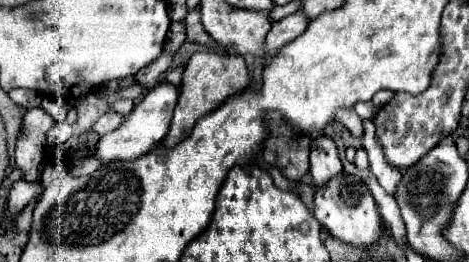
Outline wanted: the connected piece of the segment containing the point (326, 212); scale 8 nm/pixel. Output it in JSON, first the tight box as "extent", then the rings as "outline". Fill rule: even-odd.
{"extent":[313,172,383,246],"outline":[[[341,172],[339,176],[331,178],[323,188],[315,188],[313,194],[313,202],[315,202],[315,218],[339,240],[347,242],[347,244],[361,244],[361,246],[371,246],[373,242],[379,240],[381,232],[383,232],[383,220],[379,214],[379,208],[367,188],[367,184],[351,174]]]}

